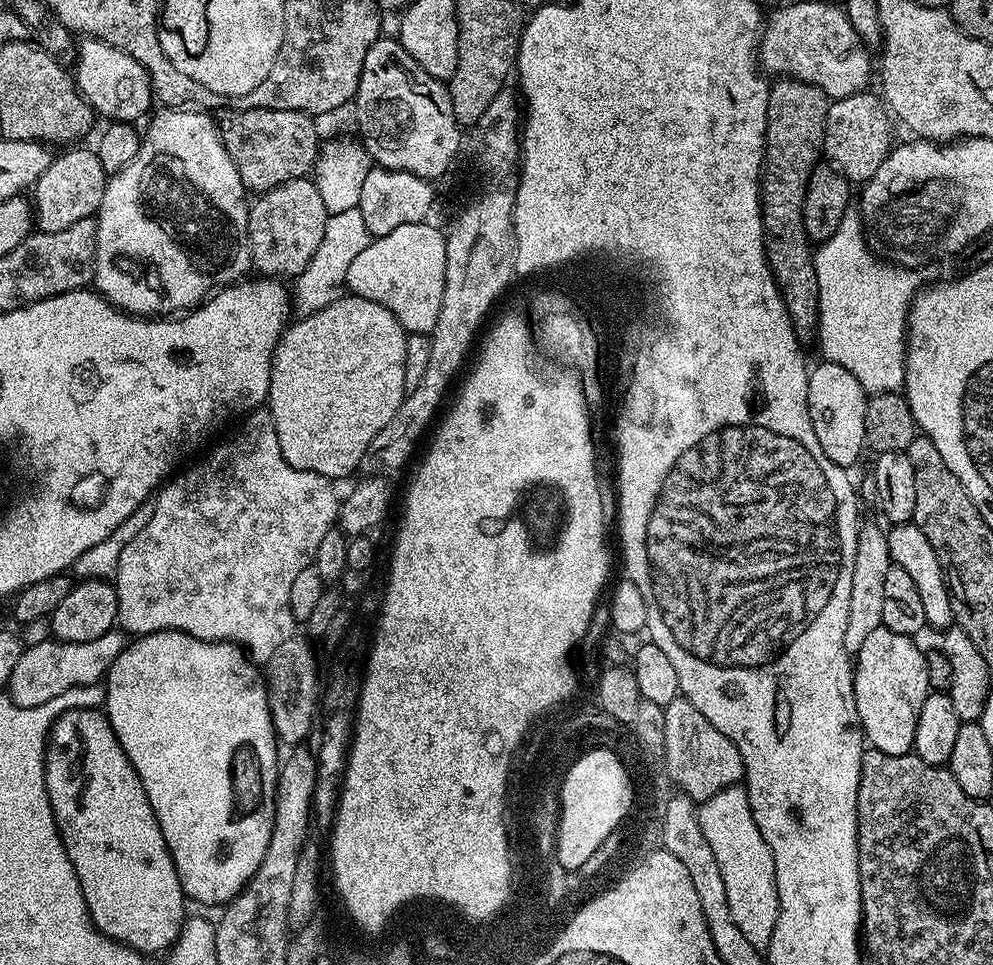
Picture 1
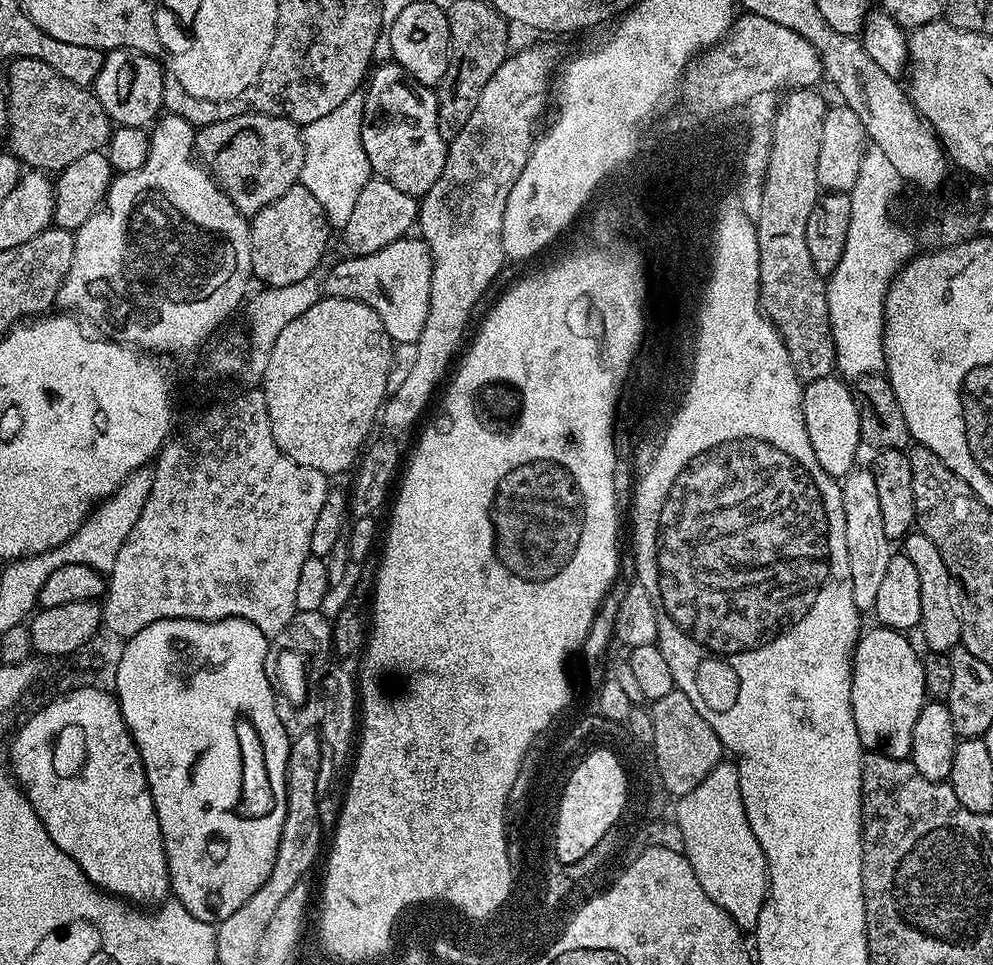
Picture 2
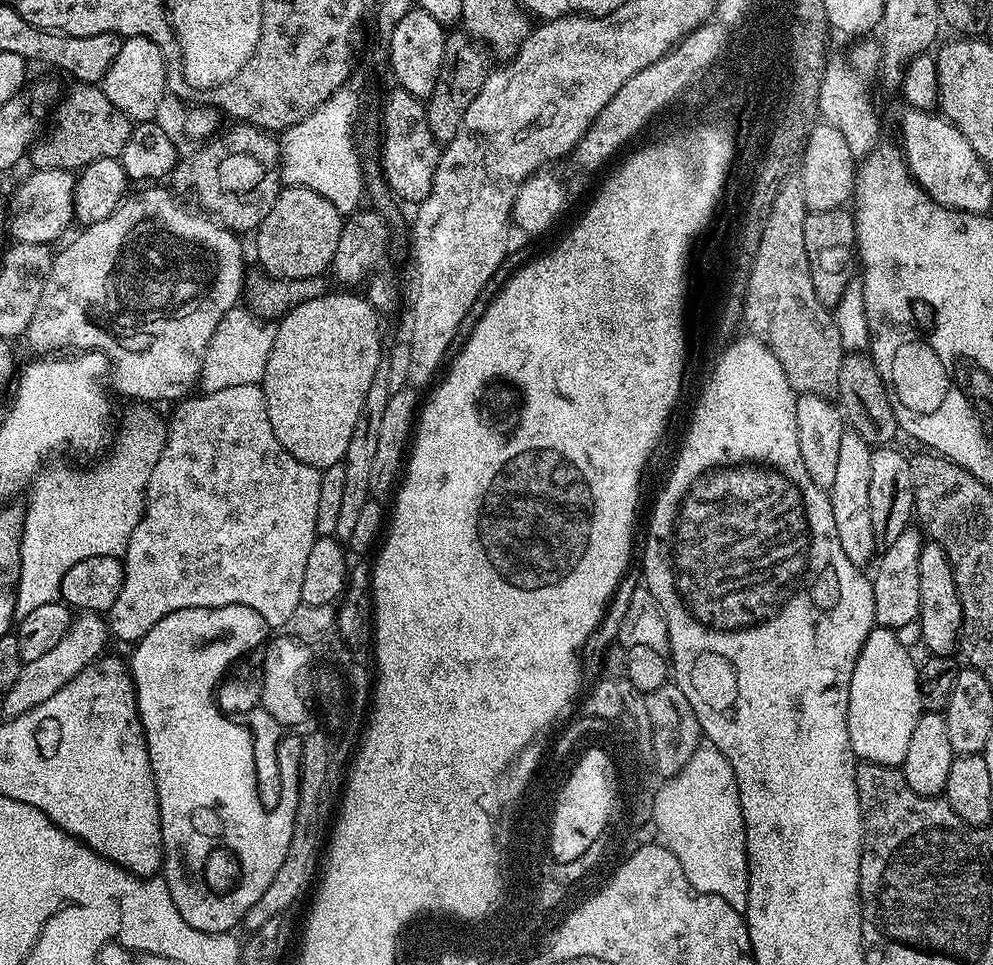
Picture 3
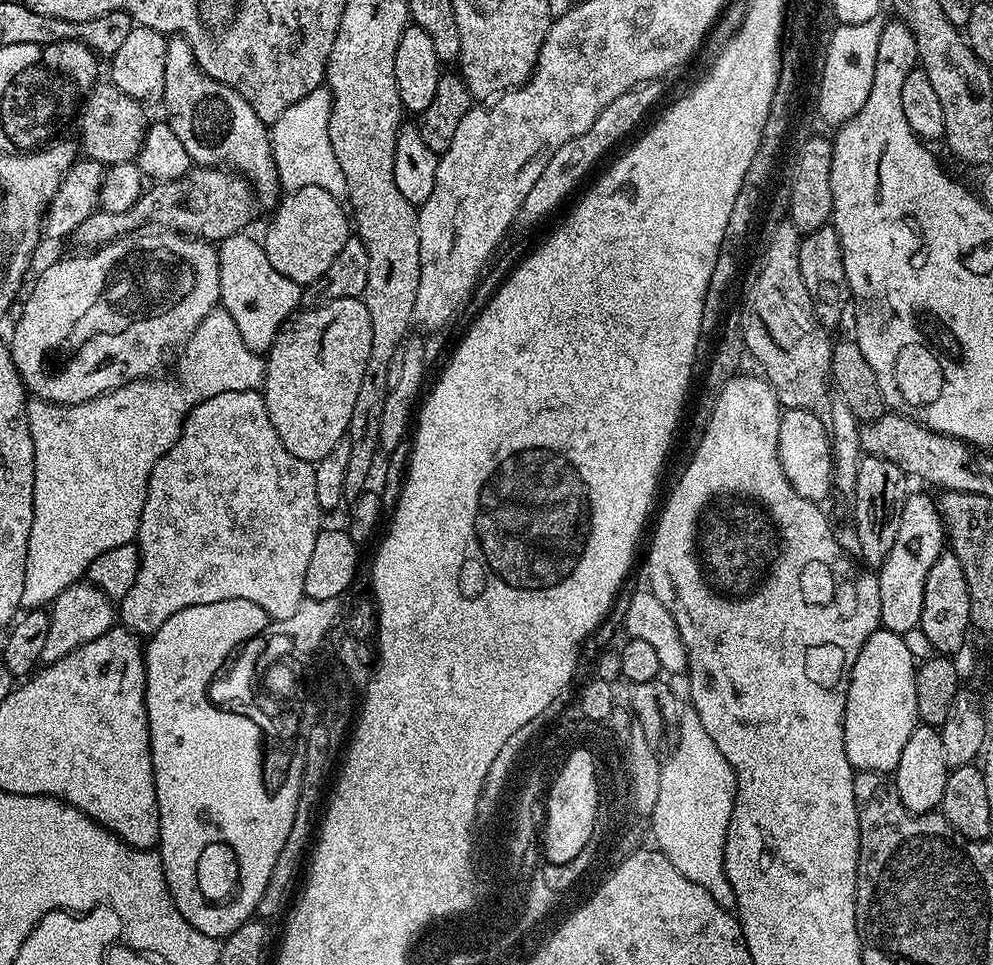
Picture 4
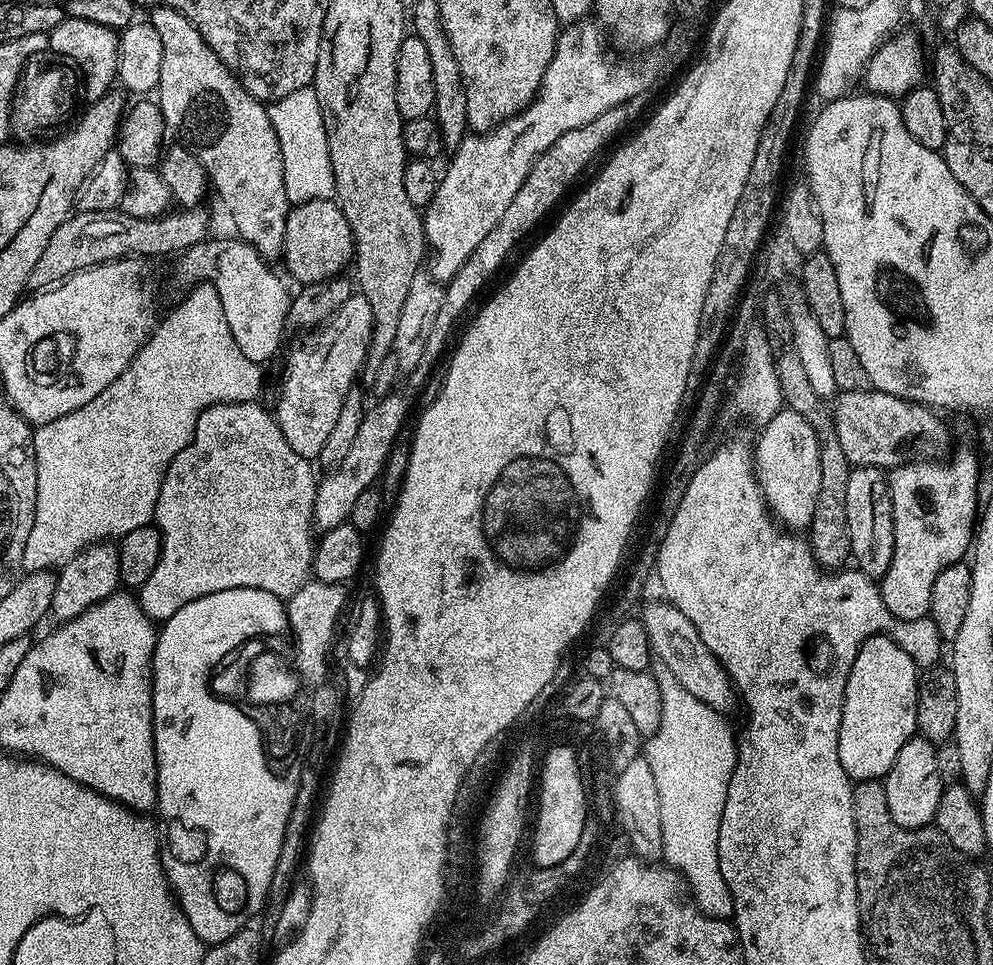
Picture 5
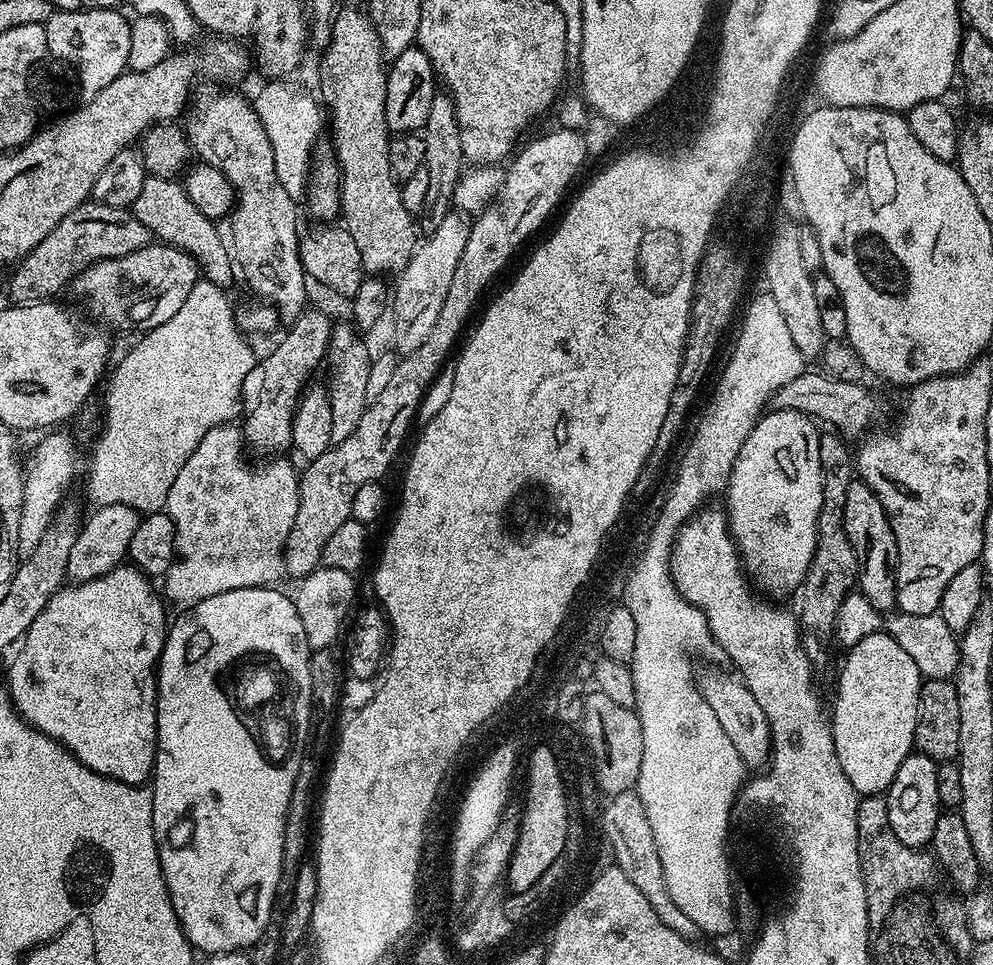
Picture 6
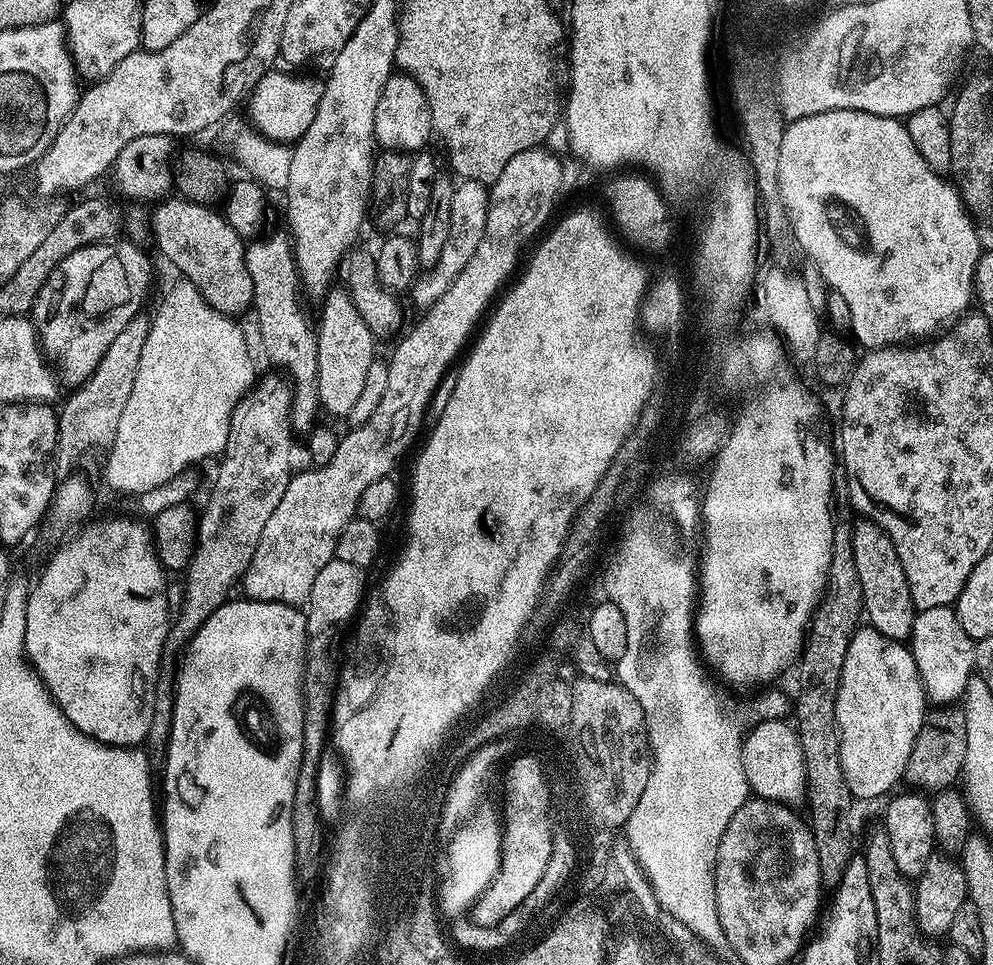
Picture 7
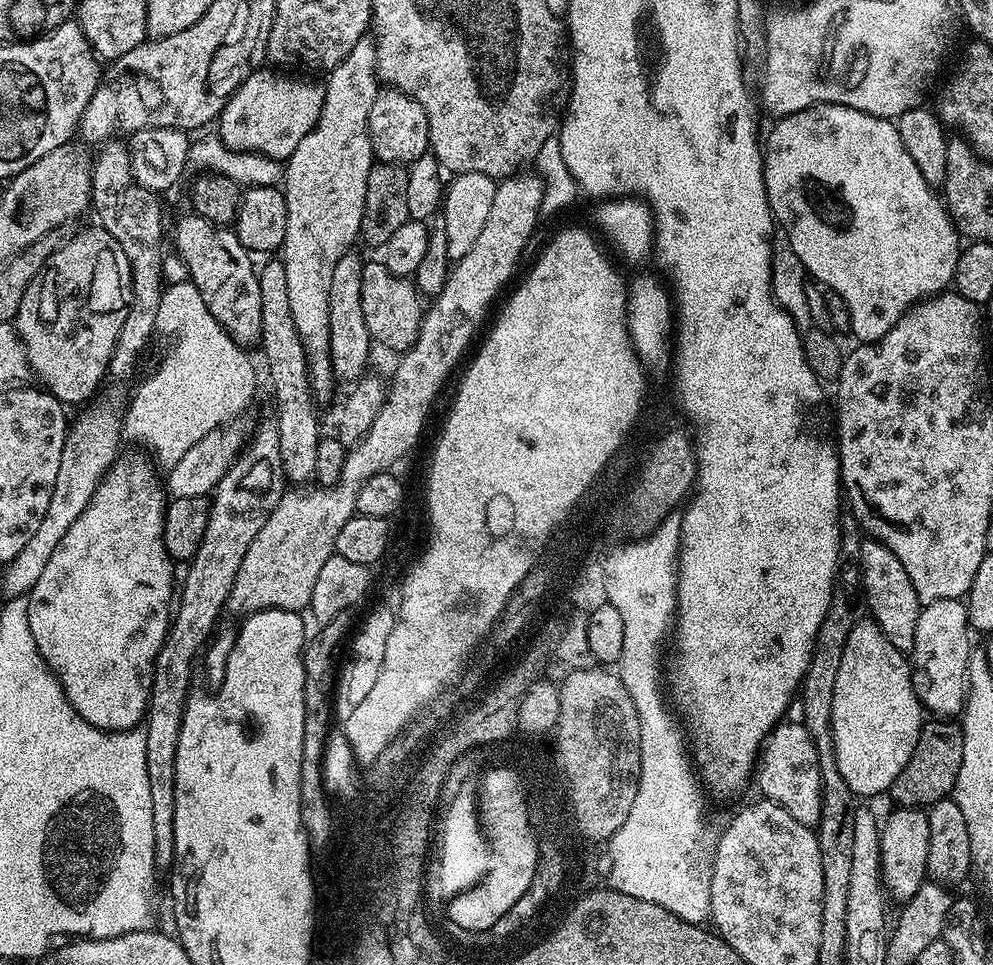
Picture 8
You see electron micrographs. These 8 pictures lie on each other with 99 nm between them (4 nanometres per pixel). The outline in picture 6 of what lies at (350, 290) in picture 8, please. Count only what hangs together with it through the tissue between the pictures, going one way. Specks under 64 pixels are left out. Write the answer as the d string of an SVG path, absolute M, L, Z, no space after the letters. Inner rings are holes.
M333 323L326 357L326 364L332 367L326 387L330 398L330 416L333 418L330 429L333 444L340 444L346 438L350 438L354 430L358 430L358 421L361 420L370 403L366 398L366 385L370 379L370 366L374 356L373 353L368 353L363 338L359 336L361 333L351 323L348 324Z

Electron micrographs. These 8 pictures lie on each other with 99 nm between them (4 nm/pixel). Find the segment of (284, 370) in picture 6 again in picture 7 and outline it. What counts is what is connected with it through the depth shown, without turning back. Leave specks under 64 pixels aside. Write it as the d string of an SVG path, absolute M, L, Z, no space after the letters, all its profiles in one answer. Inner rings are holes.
M283 375L264 376L253 383L248 393L234 406L234 414L230 418L230 430L226 438L226 446L219 461L220 469L216 472L216 485L212 488L212 498L208 502L206 512L201 513L198 522L198 541L192 554L192 562L186 569L188 581L184 584L184 605L180 608L180 617L171 621L168 637L164 643L164 653L160 659L160 681L156 683L156 701L154 702L154 722L150 726L147 738L149 745L163 749L168 743L170 726L172 725L172 707L174 706L174 685L176 682L176 665L178 654L183 653L187 643L197 630L229 599L228 587L239 581L254 558L254 550L262 538L262 530L266 530L266 522L270 522L270 514L278 510L278 502L282 502L282 494L286 494L286 486L294 475L292 468L292 394L293 385Z

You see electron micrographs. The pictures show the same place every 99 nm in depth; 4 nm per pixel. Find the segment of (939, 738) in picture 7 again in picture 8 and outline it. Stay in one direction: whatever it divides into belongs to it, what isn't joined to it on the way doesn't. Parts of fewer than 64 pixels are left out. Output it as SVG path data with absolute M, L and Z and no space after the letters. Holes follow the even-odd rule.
M936 718L932 721L933 724L925 723L921 727L914 754L910 754L910 762L902 766L902 774L898 774L892 784L890 797L892 796L893 805L924 810L953 795L955 779L958 778L958 770L962 766L964 729L959 723L948 718Z

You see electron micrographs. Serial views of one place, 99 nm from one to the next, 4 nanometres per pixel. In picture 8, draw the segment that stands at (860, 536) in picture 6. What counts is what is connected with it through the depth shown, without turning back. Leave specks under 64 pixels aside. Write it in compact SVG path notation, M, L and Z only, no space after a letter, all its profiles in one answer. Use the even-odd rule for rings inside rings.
M864 538L860 544L860 584L864 587L864 600L868 603L871 619L894 642L899 652L912 654L915 650L915 631L922 605L914 590L914 582L910 582L910 574L898 558L882 542Z

